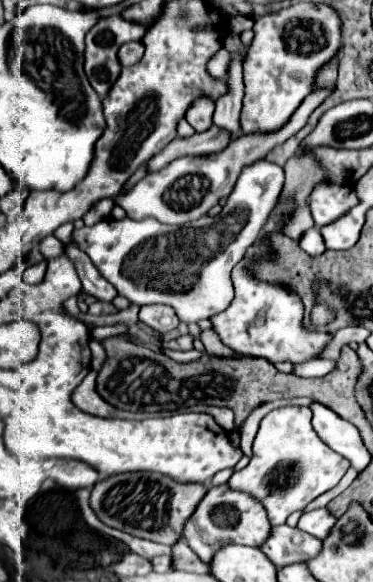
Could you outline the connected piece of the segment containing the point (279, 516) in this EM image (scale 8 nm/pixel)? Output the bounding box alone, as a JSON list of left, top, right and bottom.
[228,407,350,527]

